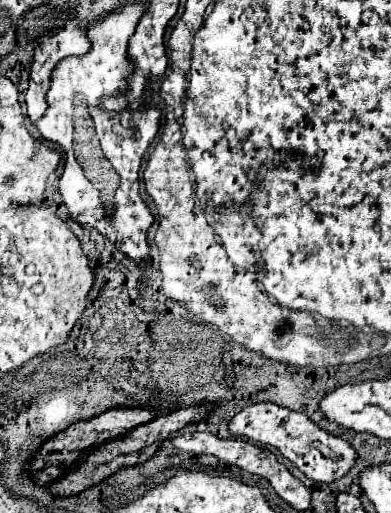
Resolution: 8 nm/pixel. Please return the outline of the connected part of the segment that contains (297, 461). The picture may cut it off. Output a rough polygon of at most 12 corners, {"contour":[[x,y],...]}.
{"contour":[[276,403],[244,407],[232,435],[276,447],[312,481],[356,461],[346,441]]}

